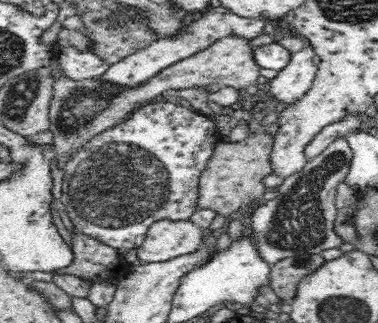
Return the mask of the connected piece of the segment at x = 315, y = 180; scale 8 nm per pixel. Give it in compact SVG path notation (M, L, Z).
M335 138L319 156L307 161L303 170L285 177L282 184L272 188L273 200L264 201L264 205L257 207L250 214L249 223L252 224L252 232L255 233L255 243L258 246L260 256L271 265L289 256L297 256L299 253L309 255L321 255L322 250L337 248L343 243L343 239L335 233L334 222L337 218L335 207L336 188L344 182L348 175L353 151L346 138Z

